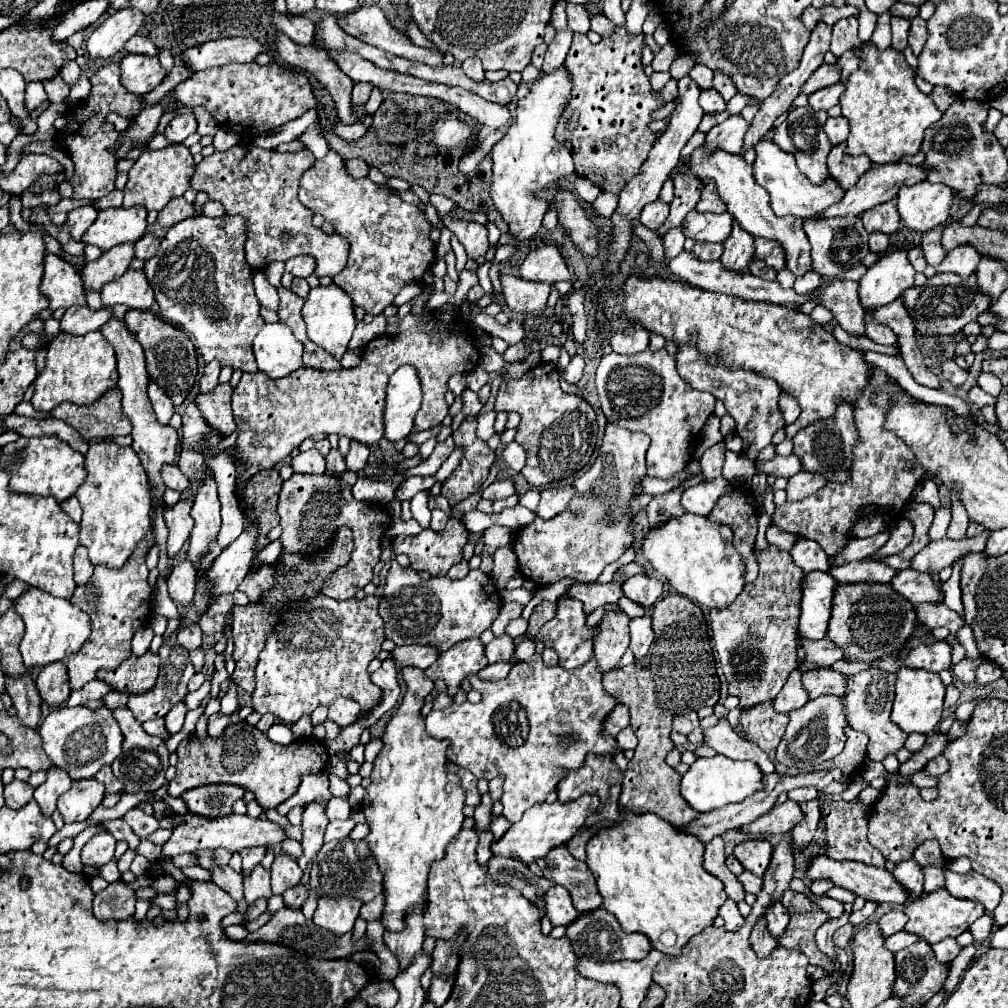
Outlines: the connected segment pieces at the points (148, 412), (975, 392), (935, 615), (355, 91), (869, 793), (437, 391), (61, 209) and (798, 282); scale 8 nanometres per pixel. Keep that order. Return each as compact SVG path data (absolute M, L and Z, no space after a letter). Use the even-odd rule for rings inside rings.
M112 316L102 328L100 328L100 334L106 338L106 342L114 348L116 352L116 360L118 360L118 388L122 392L122 410L124 414L130 418L132 422L132 448L136 450L136 454L142 458L142 464L148 472L148 480L150 480L150 486L152 486L152 498L154 498L154 504L152 504L152 510L156 508L156 504L162 500L162 494L164 494L164 482L160 478L160 466L164 464L172 464L174 458L176 458L176 444L178 444L178 434L176 430L170 426L170 424L160 424L154 416L154 410L152 410L152 404L148 400L148 394L146 394L146 386L148 386L148 374L146 374L146 364L144 364L144 352L142 352L142 346L136 342L136 338L128 332L126 324L122 320L118 320L116 316Z
M974 386L970 392L968 392L968 396L970 396L970 400L976 404L976 406L984 406L984 404L994 404L996 402L996 398L994 396L990 396L988 392L984 392L980 386Z
M924 602L916 606L916 616L918 622L930 630L938 626L946 626L950 632L958 632L962 626L962 618L952 612L944 602Z
M356 82L352 88L352 106L362 106L364 102L368 102L372 88L374 86L368 82Z
M869 785L860 792L858 799L866 806L873 806L878 801L880 794L880 790L877 790Z
M448 324L446 332L422 332L422 330L410 330L398 336L378 336L362 352L362 362L356 368L342 368L338 372L322 372L312 368L298 368L296 372L272 380L264 372L244 372L240 384L234 390L232 396L232 410L236 426L240 428L240 436L236 440L236 448L240 450L240 456L246 460L244 468L238 468L238 478L242 484L250 478L250 474L272 468L278 462L282 462L296 446L302 444L302 440L312 438L316 434L342 434L350 440L362 442L362 444L376 444L383 437L384 424L383 412L386 406L386 388L389 377L396 372L398 366L412 364L416 366L420 380L422 380L422 404L416 414L414 423L419 431L428 430L436 424L440 424L448 416L448 404L444 400L444 394L448 390L448 380L452 374L458 372L470 372L478 364L478 350L474 348L474 342L468 332L468 324Z
M66 198L66 200L60 200L60 202L58 202L56 206L52 206L52 208L46 208L46 214L50 216L50 220L52 220L54 226L64 226L68 210L78 208L78 206L82 206L82 204L92 204L92 202L78 202L78 200L74 200L74 198Z
M809 271L795 280L793 289L798 294L807 294L817 288L821 283L821 276L815 271Z

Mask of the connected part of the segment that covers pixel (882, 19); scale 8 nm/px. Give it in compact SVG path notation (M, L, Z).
M885 12L878 17L877 28L875 28L871 41L874 45L880 48L880 50L885 50L891 46L892 33L890 26L891 15L889 12Z

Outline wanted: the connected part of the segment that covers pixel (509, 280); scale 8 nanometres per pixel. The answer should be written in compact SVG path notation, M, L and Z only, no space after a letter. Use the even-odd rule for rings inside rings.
M500 274L504 300L508 308L516 314L530 314L534 318L546 318L546 300L550 294L550 284L526 282L512 274Z

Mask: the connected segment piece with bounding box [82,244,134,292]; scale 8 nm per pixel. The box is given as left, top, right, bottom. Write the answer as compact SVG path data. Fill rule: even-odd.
M132 244L130 246L116 246L114 250L102 252L102 256L94 262L86 262L82 266L82 280L84 290L100 292L104 284L120 278L134 258Z

